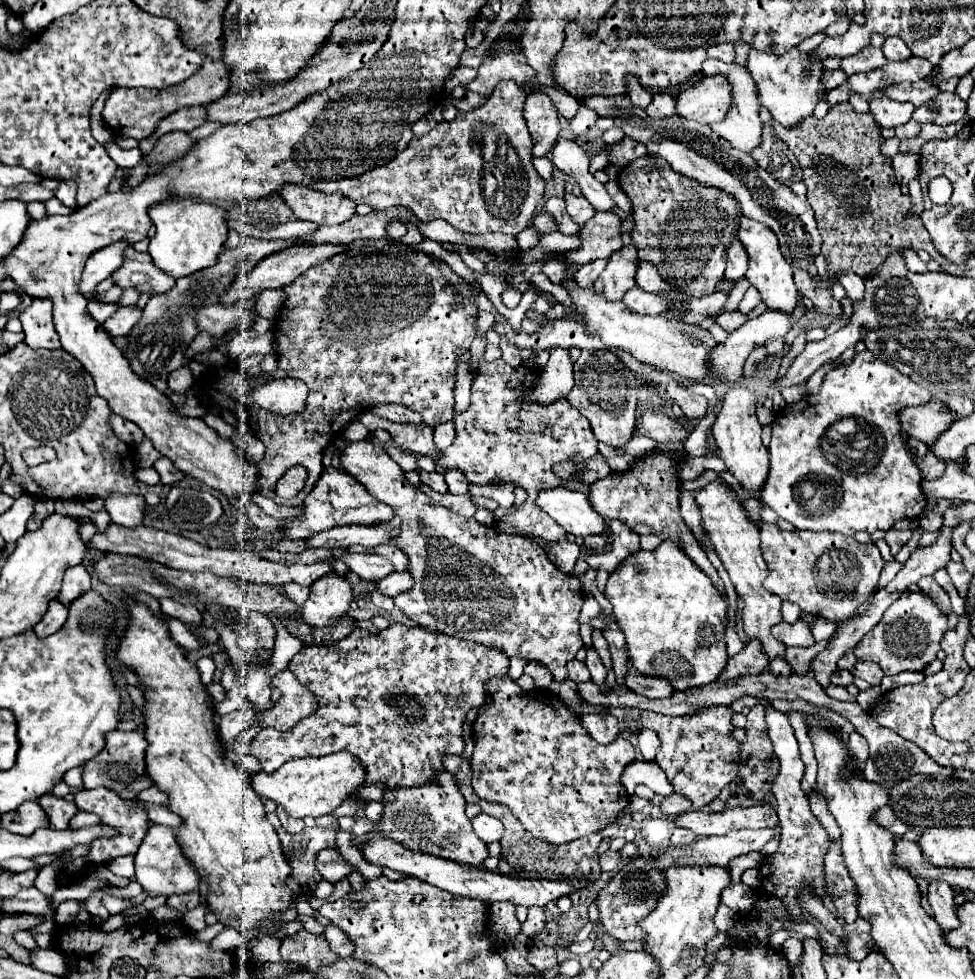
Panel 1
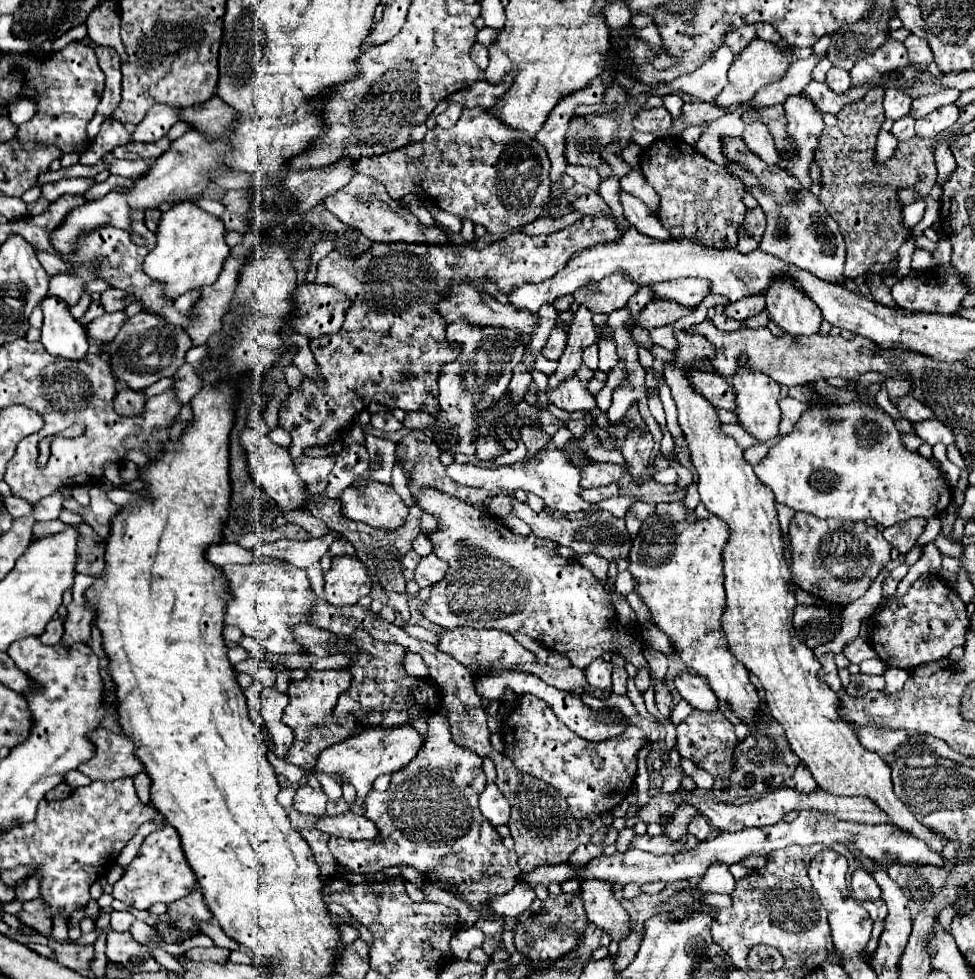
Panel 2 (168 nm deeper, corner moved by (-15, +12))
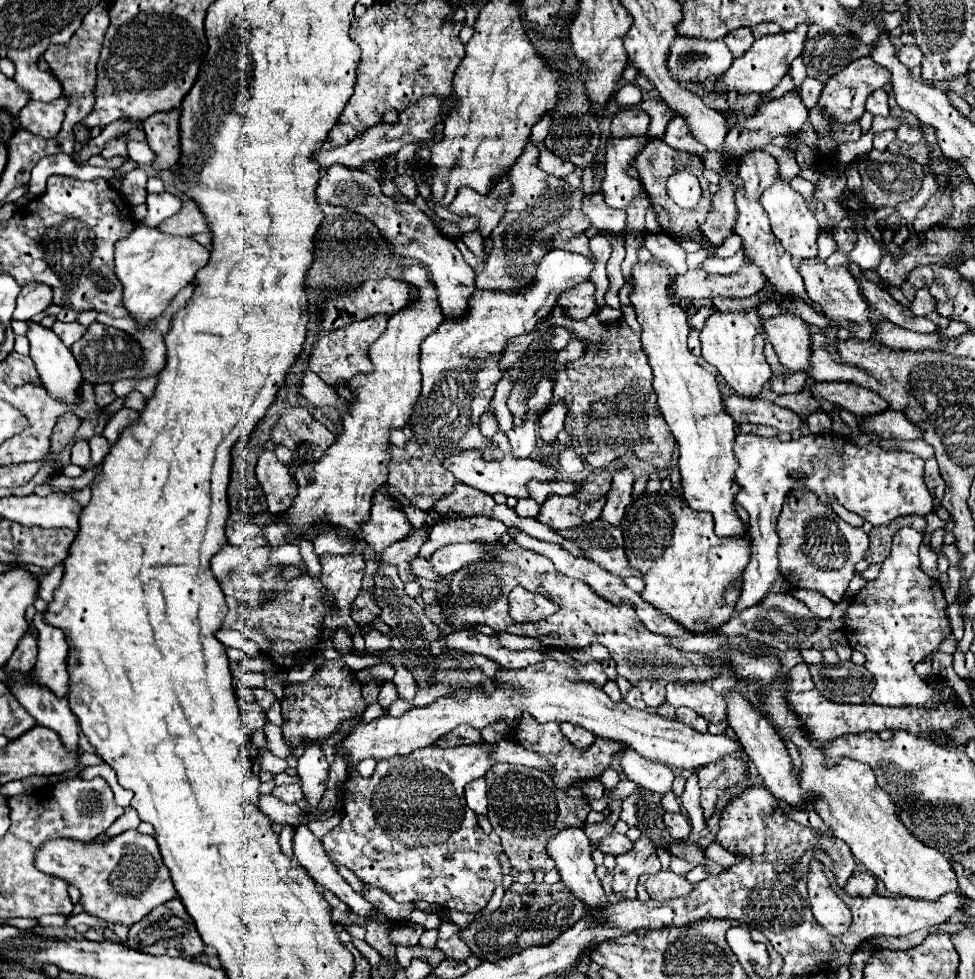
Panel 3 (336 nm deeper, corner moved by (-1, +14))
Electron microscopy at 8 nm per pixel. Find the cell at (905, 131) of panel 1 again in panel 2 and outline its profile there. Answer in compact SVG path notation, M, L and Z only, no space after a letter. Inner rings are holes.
M903 116L901 120L897 120L893 124L893 128L889 130L899 142L907 142L915 136L915 120L911 116Z

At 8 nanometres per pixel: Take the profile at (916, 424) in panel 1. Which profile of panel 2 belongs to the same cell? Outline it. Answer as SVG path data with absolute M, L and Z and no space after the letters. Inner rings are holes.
M901 396L901 398L897 398L897 400L891 400L891 402L897 406L899 414L901 414L903 418L911 420L911 422L919 422L919 420L933 418L931 410L927 410L927 406L923 406L923 404L921 404L919 400L915 400L915 398Z

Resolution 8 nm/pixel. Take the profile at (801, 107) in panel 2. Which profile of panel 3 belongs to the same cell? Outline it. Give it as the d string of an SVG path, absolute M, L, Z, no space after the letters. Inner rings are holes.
M777 176L775 182L773 182L769 188L765 188L765 192L761 194L759 200L761 200L761 206L765 208L765 212L769 214L773 234L781 240L783 248L785 248L793 258L809 258L809 256L815 256L815 254L817 254L819 222L817 222L815 216L807 210L803 196L801 196L799 192L795 192L787 180L783 180L781 176Z

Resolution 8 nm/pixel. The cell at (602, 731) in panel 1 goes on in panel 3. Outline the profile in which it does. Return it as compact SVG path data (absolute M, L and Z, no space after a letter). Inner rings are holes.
M561 724L561 732L563 732L565 738L567 738L573 746L577 746L577 748L587 748L587 746L593 744L593 740L595 740L593 732L585 730L585 728L577 728L577 726L573 726L573 724Z

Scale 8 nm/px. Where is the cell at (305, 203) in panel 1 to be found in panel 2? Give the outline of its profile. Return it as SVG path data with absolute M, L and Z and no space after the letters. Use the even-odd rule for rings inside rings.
M355 174L343 190L325 198L323 204L341 222L361 230L373 242L415 242L415 244L451 242L441 226L437 226L437 224L435 226L425 226L411 212L407 212L399 202L395 204L395 200L391 200L391 196L387 194L385 186L381 182L377 182L375 178L371 178L371 176Z

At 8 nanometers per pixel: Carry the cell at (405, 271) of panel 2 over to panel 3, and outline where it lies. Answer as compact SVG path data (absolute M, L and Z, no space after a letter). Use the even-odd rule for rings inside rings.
M377 314L377 316L365 318L365 320L357 320L345 328L329 332L329 334L319 334L317 342L313 346L313 352L309 354L309 370L319 374L321 380L333 388L337 386L337 382L341 382L341 380L349 382L357 374L371 374L373 364L369 358L369 346L387 330L387 322L389 322L387 314Z

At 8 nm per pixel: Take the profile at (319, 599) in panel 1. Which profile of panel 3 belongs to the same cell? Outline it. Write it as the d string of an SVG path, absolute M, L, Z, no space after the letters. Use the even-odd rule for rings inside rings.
M325 554L319 556L319 562L323 566L319 580L333 594L333 604L337 604L333 612L327 610L325 626L331 632L345 628L349 634L355 634L357 624L351 618L351 604L361 592L365 562L357 554Z

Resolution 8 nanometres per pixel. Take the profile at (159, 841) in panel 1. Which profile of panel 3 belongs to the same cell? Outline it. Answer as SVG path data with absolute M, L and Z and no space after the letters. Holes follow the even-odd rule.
M127 830L107 844L51 840L39 848L35 864L47 874L55 874L69 880L69 884L75 884L81 892L85 912L105 918L111 924L131 926L147 916L155 906L177 896L155 836L141 834L139 830Z

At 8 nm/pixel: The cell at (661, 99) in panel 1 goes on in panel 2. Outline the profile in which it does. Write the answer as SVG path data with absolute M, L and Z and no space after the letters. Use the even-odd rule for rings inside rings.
M651 108L651 110L639 110L633 118L633 128L639 132L649 132L655 138L665 136L665 130L671 126L671 116L667 108Z

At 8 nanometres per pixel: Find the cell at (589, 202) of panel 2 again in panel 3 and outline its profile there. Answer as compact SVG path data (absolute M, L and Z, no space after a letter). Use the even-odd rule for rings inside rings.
M601 192L583 198L583 214L591 220L597 232L625 234L627 214L623 210L613 210L611 206L607 206Z

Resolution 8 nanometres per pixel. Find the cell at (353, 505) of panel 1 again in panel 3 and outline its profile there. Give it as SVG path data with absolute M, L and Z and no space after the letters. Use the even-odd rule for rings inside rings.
M383 492L373 494L373 506L371 516L367 522L359 526L359 532L363 534L363 540L375 548L377 554L381 554L389 544L401 540L411 530L411 524L401 508L397 508L395 500L389 498Z

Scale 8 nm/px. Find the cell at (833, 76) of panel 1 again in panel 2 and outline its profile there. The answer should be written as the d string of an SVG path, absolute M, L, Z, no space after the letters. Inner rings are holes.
M831 68L827 72L827 78L825 78L825 84L835 92L835 94L845 94L847 88L849 88L849 72L841 70L841 68Z

